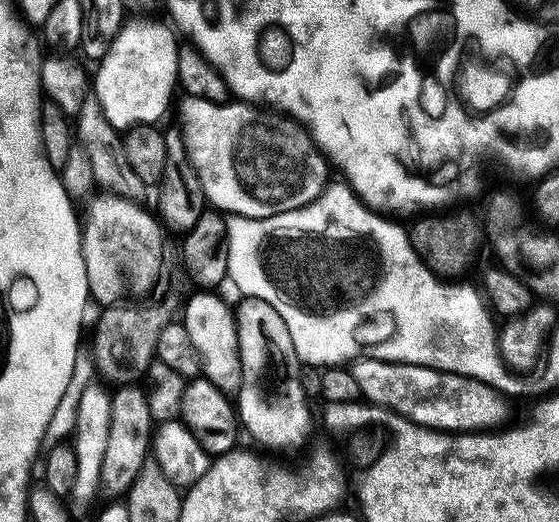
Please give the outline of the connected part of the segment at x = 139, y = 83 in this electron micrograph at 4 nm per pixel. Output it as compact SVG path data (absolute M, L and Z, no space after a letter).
M147 16L124 21L119 36L98 63L96 70L99 71L93 74L93 97L101 104L105 120L120 132L130 131L133 126L158 123L171 102L171 93L177 90L180 43L175 42L176 31L166 21L154 22L143 17Z

